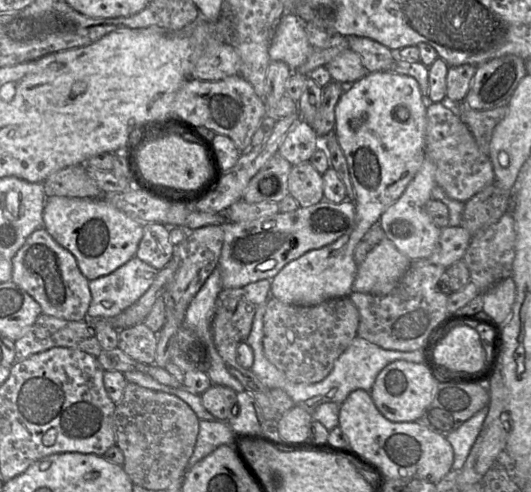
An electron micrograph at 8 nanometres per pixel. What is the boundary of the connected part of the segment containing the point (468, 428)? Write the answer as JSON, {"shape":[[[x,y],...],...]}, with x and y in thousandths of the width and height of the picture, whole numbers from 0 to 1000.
{"shape":[[[919,825],[906,831],[864,870],[840,886],[855,917],[851,955],[866,957],[891,909],[915,852]]]}

